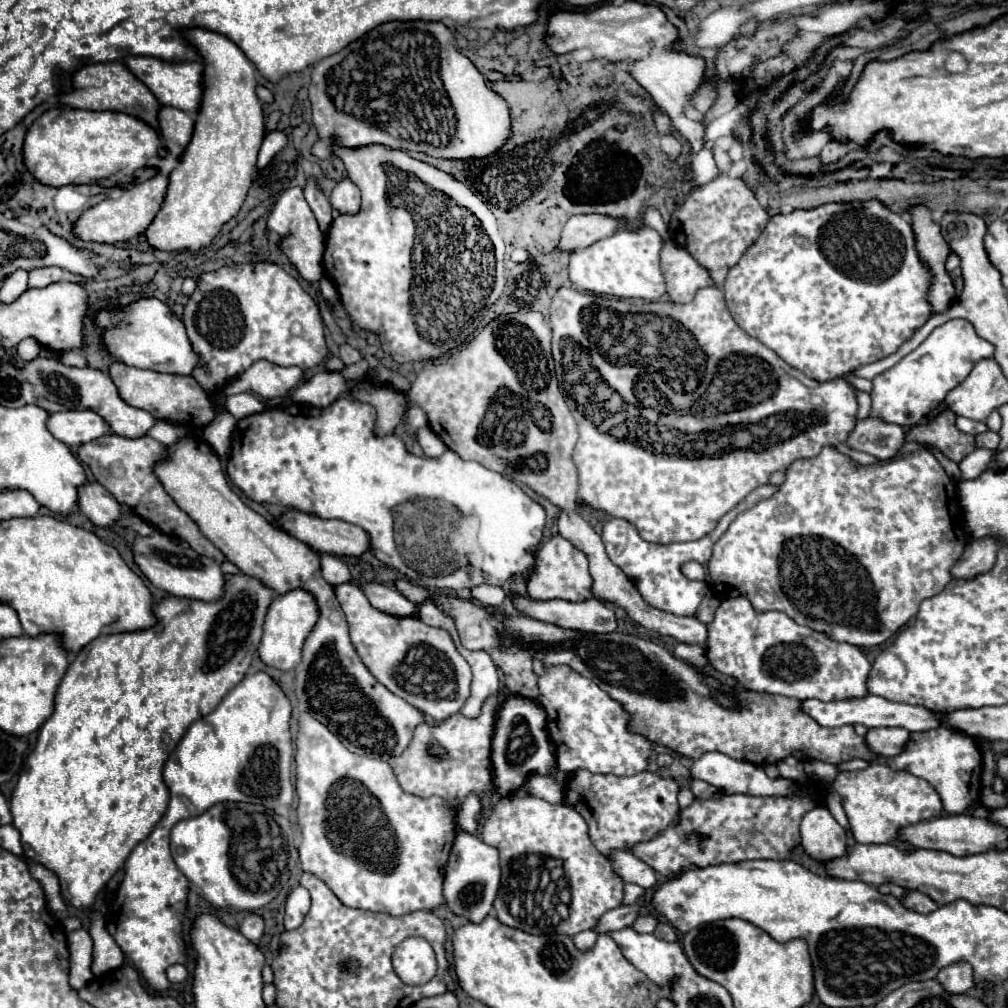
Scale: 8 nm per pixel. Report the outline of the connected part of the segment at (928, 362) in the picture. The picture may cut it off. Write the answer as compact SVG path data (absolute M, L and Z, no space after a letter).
M953 318L941 326L937 326L919 348L907 354L899 364L885 370L883 374L873 378L873 406L871 416L879 416L885 422L899 424L903 428L911 428L921 422L929 412L939 408L945 396L961 384L971 372L973 364L991 358L995 346L981 336L977 336L971 322L963 318Z

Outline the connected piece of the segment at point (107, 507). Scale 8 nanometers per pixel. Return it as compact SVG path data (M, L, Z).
M85 482L77 488L79 500L77 508L97 526L111 526L117 518L123 516L119 502L99 482Z

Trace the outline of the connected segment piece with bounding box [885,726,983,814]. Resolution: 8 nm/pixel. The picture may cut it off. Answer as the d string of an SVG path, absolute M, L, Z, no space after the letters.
M945 726L925 730L925 732L911 732L905 750L897 756L885 760L887 766L893 770L909 772L917 778L927 780L939 794L943 802L943 810L949 814L963 814L969 808L977 806L981 800L981 774L983 774L983 752L979 748L977 738L951 730Z

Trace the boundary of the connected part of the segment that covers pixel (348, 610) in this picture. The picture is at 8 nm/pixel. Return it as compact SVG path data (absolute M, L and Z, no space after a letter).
M343 582L335 592L347 616L349 636L361 662L389 692L437 722L463 708L469 694L471 668L457 652L447 630L427 626L417 616L389 616L373 608L355 582Z

